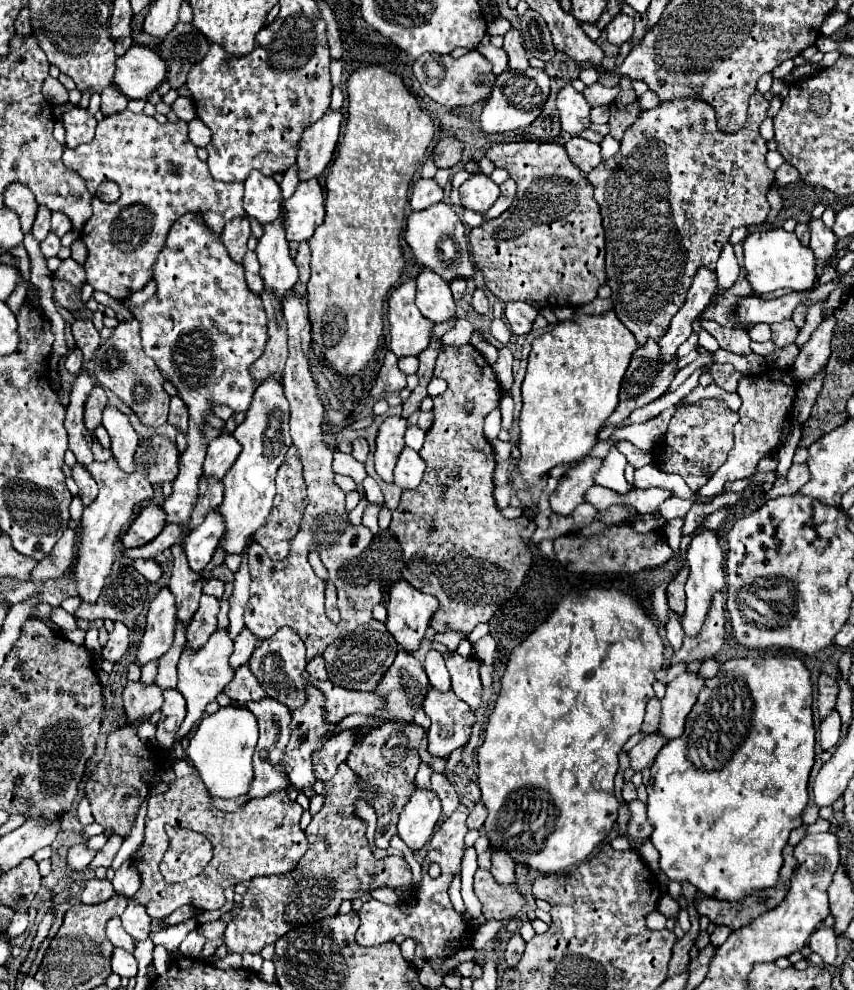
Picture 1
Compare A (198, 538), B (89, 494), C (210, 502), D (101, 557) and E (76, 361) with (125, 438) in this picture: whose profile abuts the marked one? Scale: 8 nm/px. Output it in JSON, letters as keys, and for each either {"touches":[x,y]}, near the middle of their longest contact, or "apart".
{"A":"apart","B":"apart","C":"apart","D":{"touches":[120,468]},"E":"apart"}

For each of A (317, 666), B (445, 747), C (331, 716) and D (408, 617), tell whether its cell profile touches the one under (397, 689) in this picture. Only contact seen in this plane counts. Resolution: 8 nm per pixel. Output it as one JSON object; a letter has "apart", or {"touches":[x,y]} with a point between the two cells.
{"A":"apart","B":{"touches":[425,696]},"C":{"touches":[380,705]},"D":{"touches":[405,651]}}

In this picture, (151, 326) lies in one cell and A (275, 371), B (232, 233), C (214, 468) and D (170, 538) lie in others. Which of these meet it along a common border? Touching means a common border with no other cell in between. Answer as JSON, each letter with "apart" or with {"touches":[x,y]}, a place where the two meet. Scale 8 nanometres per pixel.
{"A":{"touches":[266,341]},"B":{"touches":[227,252]},"C":{"touches":[204,459]},"D":{"touches":[175,523]}}

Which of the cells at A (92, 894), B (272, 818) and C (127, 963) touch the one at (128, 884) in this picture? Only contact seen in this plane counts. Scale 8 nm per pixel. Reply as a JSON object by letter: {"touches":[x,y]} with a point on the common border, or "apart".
{"A":{"touches":[113,887]},"B":{"touches":[139,875]},"C":"apart"}

